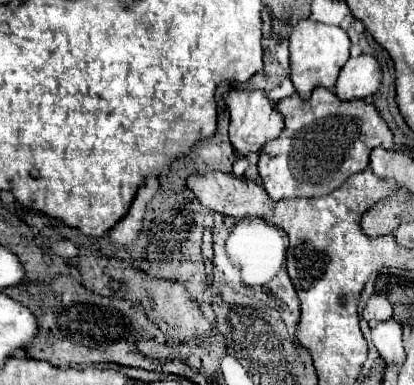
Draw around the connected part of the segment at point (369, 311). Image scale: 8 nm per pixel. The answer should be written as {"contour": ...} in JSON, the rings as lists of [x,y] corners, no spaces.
{"contour":[[[372,295],[370,301],[366,303],[362,315],[370,325],[380,323],[380,321],[388,321],[388,319],[392,319],[392,305],[386,295]]]}

